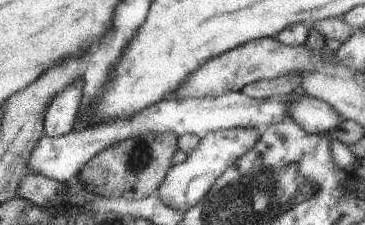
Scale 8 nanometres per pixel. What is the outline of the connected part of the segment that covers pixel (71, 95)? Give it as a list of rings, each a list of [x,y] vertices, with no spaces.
[[[82,77],[74,79],[68,89],[58,91],[50,101],[44,113],[43,133],[50,137],[58,137],[72,130],[78,103],[82,97]]]

